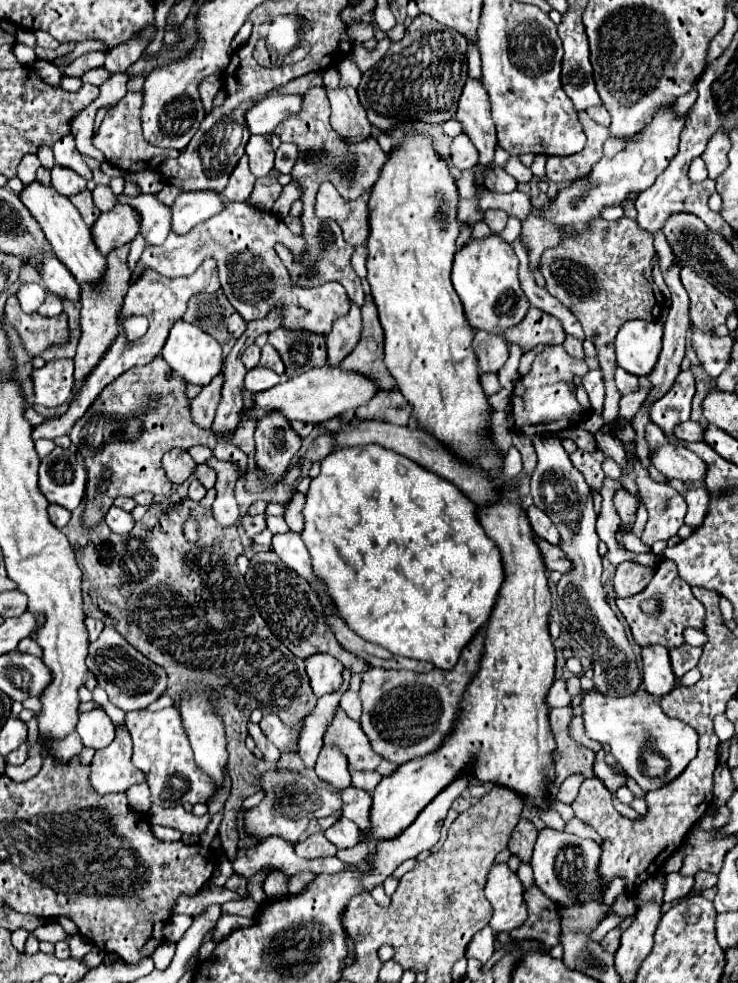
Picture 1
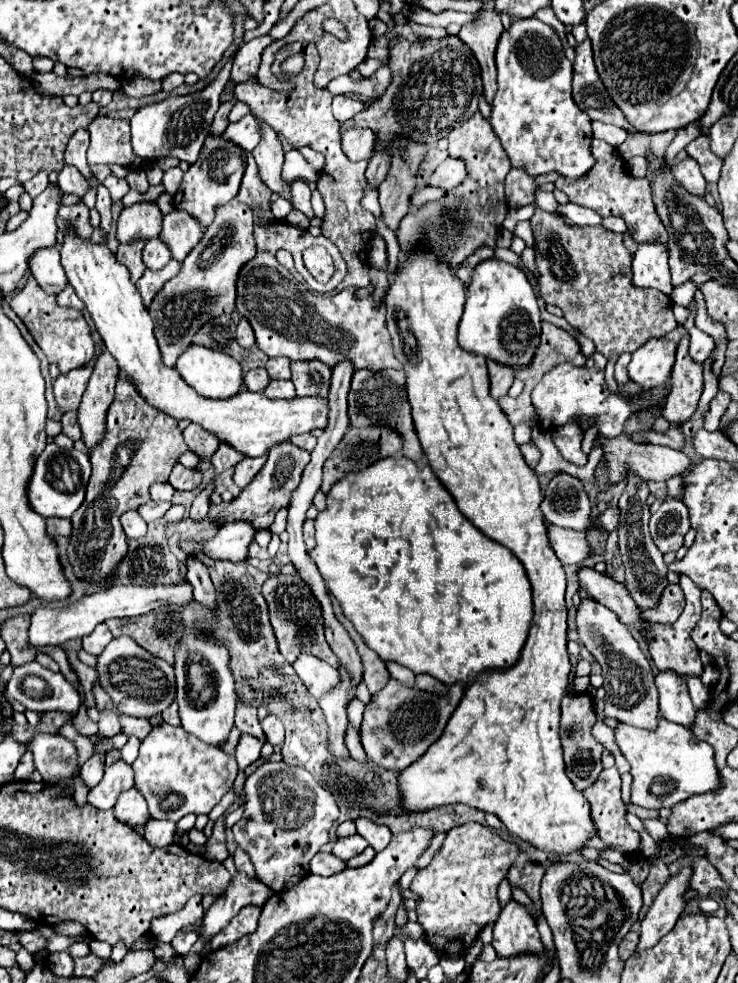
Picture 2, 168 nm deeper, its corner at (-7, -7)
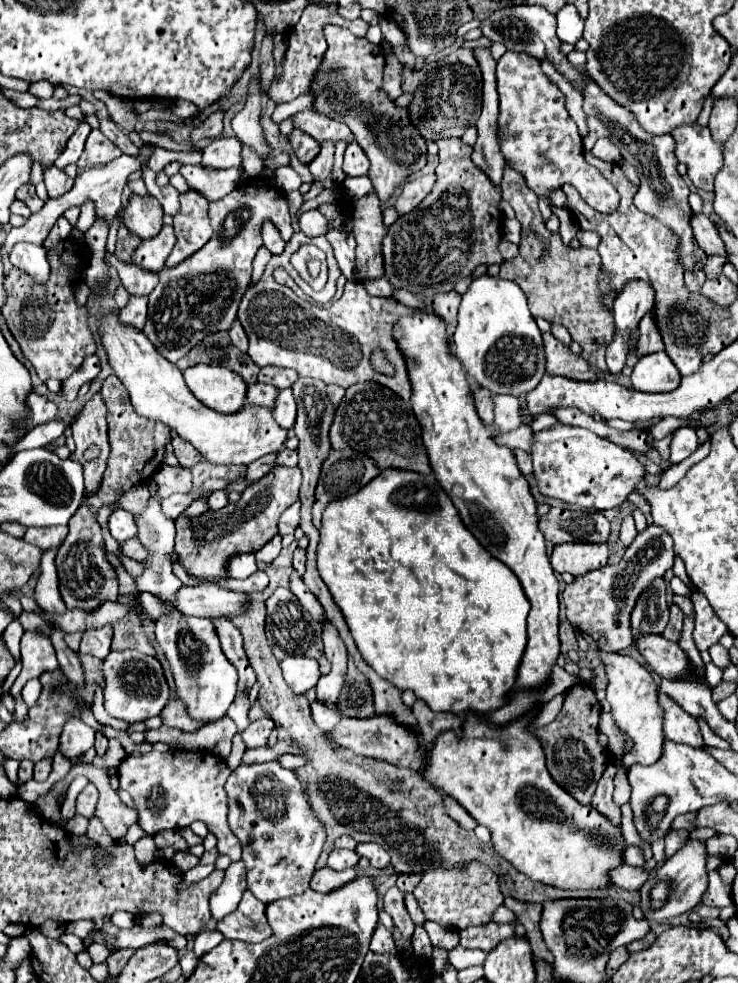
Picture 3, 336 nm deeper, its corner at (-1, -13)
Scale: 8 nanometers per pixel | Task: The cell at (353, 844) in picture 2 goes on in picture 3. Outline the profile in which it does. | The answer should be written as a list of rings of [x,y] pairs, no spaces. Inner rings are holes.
[[[333,850],[329,854],[329,868],[333,870],[345,870],[345,868],[351,868],[359,862],[359,854],[355,850]]]

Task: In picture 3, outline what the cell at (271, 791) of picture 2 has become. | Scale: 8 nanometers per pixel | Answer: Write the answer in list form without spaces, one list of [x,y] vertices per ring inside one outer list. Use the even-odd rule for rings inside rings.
[[[279,762],[241,764],[231,772],[225,784],[225,792],[229,806],[229,826],[243,846],[243,860],[247,864],[247,888],[265,904],[305,892],[325,842],[325,830],[321,822],[317,822],[311,804],[305,800],[303,786],[295,772],[283,768]]]

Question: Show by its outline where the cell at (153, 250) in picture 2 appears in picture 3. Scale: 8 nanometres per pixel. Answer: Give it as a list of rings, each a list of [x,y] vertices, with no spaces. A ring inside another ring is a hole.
[[[105,256],[105,262],[117,268],[121,284],[131,296],[147,296],[159,282],[157,274],[145,274],[145,270],[137,270],[137,266],[125,266],[115,256]]]

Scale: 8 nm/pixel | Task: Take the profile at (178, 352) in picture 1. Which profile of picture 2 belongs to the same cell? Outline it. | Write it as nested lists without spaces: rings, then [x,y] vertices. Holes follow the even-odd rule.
[[[191,344],[179,358],[175,368],[179,370],[181,378],[199,394],[205,398],[231,398],[235,396],[241,386],[243,386],[243,372],[241,366],[235,358],[231,358],[225,352],[213,350],[213,348],[205,348],[205,346],[197,346]]]

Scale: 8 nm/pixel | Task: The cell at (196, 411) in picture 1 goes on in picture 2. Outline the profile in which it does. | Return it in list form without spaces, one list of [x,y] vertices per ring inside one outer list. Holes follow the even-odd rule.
[[[191,422],[185,430],[183,430],[183,438],[189,446],[191,452],[195,452],[201,460],[211,458],[211,454],[217,450],[219,446],[219,438],[215,434],[211,434],[209,430],[205,430],[203,426]]]

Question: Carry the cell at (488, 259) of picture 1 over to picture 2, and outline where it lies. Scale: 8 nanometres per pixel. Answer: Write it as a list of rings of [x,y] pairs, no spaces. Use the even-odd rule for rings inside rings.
[[[497,258],[479,262],[473,268],[471,284],[467,288],[465,312],[459,322],[461,348],[517,368],[531,360],[539,344],[539,332],[539,304],[525,272]]]

